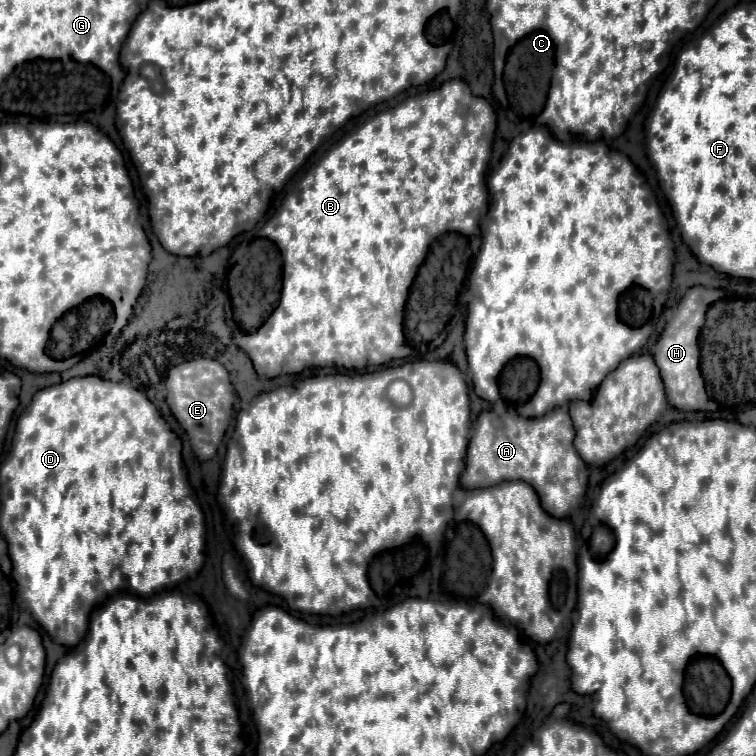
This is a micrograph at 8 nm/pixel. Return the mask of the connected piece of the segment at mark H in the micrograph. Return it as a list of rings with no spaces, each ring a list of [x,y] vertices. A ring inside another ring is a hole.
[[[693,287],[686,292],[680,300],[681,302],[675,307],[663,311],[668,319],[662,335],[658,337],[656,345],[652,347],[652,355],[660,369],[660,377],[664,381],[666,399],[678,411],[702,411],[708,403],[704,381],[702,381],[702,375],[698,369],[698,359],[700,359],[698,339],[710,305],[723,298],[724,295],[725,292],[722,289]]]

